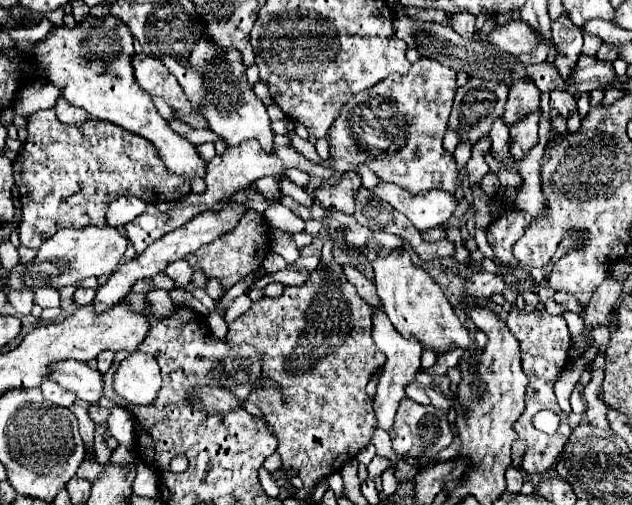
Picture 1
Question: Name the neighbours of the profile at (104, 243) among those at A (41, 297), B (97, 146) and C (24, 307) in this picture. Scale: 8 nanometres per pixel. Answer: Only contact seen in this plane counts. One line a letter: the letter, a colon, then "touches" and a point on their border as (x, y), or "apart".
A: touches (47, 286)
B: touches (73, 228)
C: touches (19, 290)

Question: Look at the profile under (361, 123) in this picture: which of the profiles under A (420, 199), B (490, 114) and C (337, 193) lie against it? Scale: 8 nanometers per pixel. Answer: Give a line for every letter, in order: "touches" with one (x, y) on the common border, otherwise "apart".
A: touches (416, 192)
B: touches (451, 109)
C: touches (347, 170)

